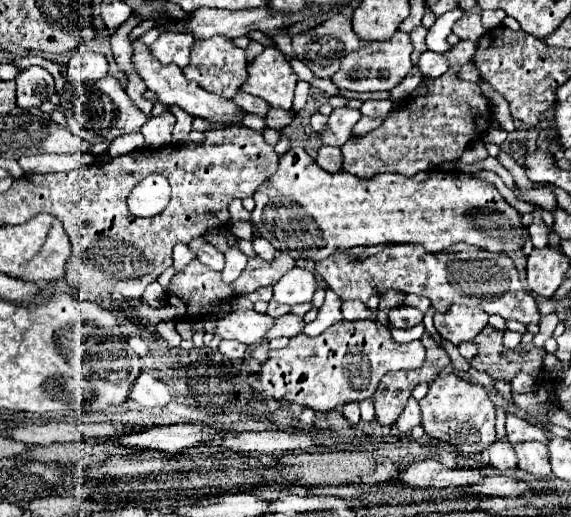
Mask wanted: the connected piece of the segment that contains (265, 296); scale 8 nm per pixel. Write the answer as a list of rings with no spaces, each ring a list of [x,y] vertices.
[[[272,286],[261,287],[251,294],[243,294],[245,298],[249,298],[251,302],[264,301],[269,302],[273,298]]]

